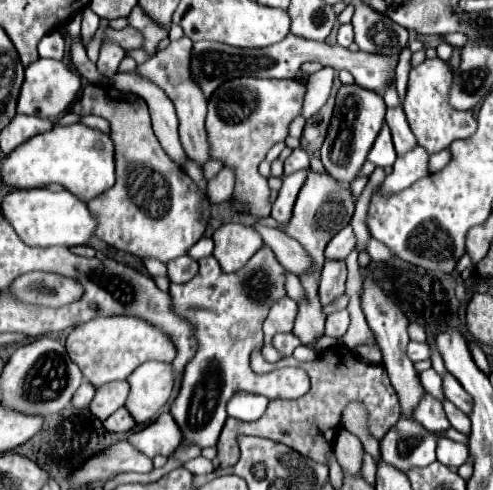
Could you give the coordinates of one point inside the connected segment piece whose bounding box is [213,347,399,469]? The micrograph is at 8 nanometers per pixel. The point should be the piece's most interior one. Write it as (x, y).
(308, 424)

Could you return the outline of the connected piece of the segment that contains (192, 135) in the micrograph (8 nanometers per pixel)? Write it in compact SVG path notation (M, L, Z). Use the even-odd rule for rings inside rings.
M183 37L179 41L171 41L171 45L159 53L155 53L149 61L143 65L137 65L137 73L149 81L153 81L157 87L161 87L167 97L173 101L177 109L179 119L179 139L185 147L185 153L189 159L203 165L209 161L209 145L207 145L207 133L205 133L205 113L207 113L207 97L203 95L201 87L191 77L191 49L193 41L189 37Z

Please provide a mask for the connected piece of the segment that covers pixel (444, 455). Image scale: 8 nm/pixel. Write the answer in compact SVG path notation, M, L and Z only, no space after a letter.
M439 439L437 445L437 459L447 467L461 467L467 459L469 451L463 443L455 443L451 439Z

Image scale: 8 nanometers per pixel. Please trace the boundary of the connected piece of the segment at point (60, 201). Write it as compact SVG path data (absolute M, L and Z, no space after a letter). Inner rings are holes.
M15 189L1 201L1 213L15 227L17 235L31 247L73 247L87 245L95 229L95 217L91 217L87 205L69 191L53 193L49 189Z

